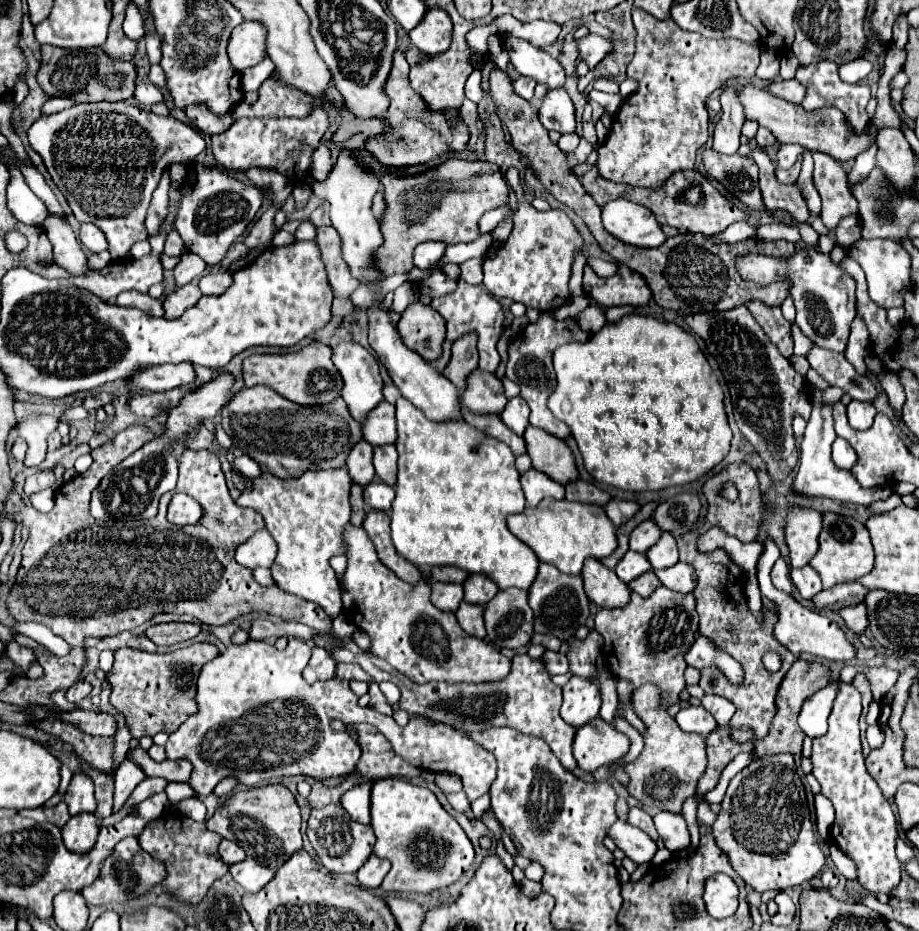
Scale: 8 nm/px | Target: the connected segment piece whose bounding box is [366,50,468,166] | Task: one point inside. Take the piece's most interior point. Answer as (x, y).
(414, 136)

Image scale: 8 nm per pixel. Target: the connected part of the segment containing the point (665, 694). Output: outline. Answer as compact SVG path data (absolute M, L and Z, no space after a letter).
M660 586L652 596L642 598L632 594L632 600L626 608L600 610L596 614L596 630L602 630L604 648L602 654L610 664L610 672L616 680L628 680L632 690L638 690L644 684L654 684L660 688L660 708L670 708L680 704L680 692L686 688L684 670L686 670L686 652L694 644L698 630L696 598L694 594L672 592L666 586Z

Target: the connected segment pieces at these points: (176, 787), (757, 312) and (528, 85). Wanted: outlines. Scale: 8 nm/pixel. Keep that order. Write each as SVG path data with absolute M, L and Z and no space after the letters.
M168 782L168 786L166 786L164 792L166 792L170 804L178 804L180 800L194 796L194 790L186 782Z
M750 302L746 306L750 308L750 312L754 312L754 318L766 330L770 340L780 348L782 356L790 358L794 350L794 340L790 334L790 322L782 316L780 306L766 306L762 302Z
M520 76L514 80L514 88L516 92L526 98L526 100L532 100L534 98L534 86L536 86L536 80L534 78L526 78L526 76Z

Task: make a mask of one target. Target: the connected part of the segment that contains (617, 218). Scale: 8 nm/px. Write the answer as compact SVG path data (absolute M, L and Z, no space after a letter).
M618 198L606 204L602 208L602 222L612 236L632 246L652 248L666 240L666 234L662 232L654 214L646 206L626 198Z

